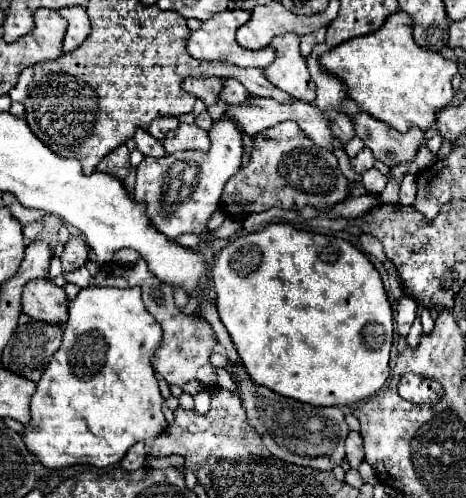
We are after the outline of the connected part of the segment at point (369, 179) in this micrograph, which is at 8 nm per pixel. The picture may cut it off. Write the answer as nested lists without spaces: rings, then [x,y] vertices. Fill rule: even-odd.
[[[376,168],[368,170],[362,178],[364,178],[364,188],[368,192],[372,192],[372,194],[380,194],[384,190],[384,186],[386,186],[386,178]]]

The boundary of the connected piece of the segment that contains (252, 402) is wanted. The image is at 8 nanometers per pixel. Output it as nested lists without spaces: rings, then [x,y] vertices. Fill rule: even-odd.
[[[232,366],[234,372],[238,374],[238,388],[242,390],[240,392],[240,398],[244,402],[244,408],[246,408],[246,414],[248,414],[248,422],[260,432],[262,440],[264,440],[264,446],[280,460],[284,462],[290,462],[290,464],[298,464],[298,466],[310,466],[310,468],[316,468],[316,470],[332,470],[334,466],[338,466],[340,462],[345,458],[344,443],[348,435],[348,426],[344,422],[344,414],[340,408],[318,408],[318,406],[310,406],[310,404],[302,404],[302,402],[296,402],[296,400],[290,400],[290,398],[284,398],[264,386],[258,386],[254,384],[248,374],[244,374],[244,368],[240,366]]]

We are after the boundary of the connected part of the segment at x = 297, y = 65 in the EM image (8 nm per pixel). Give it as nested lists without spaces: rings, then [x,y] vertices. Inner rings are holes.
[[[292,32],[276,36],[270,46],[276,50],[276,58],[262,74],[282,92],[290,94],[294,100],[304,100],[308,104],[316,98],[316,84],[310,78],[306,60],[300,56],[300,38]]]

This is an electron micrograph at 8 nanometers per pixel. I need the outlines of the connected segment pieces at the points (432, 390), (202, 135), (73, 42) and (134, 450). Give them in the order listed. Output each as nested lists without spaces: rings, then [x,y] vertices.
[[[406,372],[398,382],[398,394],[408,402],[434,404],[442,396],[442,386],[434,380],[426,380],[420,374]]]
[[[180,124],[178,130],[172,130],[164,138],[164,148],[168,154],[184,152],[184,150],[202,150],[206,152],[210,148],[208,132],[198,128],[196,124]]]
[[[70,6],[62,8],[60,16],[68,20],[68,32],[64,38],[64,54],[76,50],[90,34],[90,18],[86,14],[86,6]]]
[[[138,442],[136,446],[132,446],[128,450],[128,454],[122,458],[120,466],[122,466],[122,470],[132,472],[132,470],[142,468],[144,466],[144,460],[146,460],[146,448],[144,448],[144,442]]]

